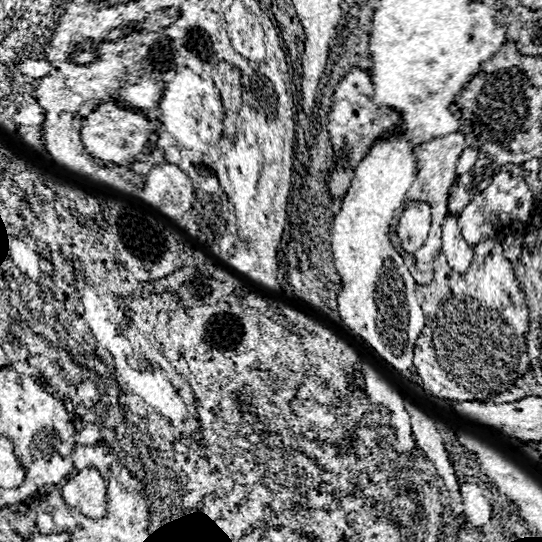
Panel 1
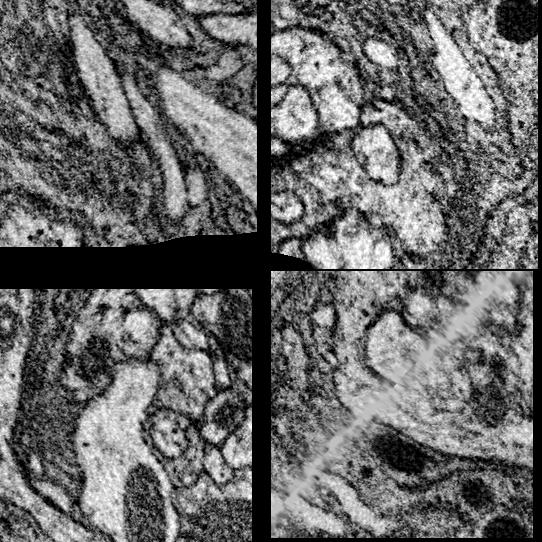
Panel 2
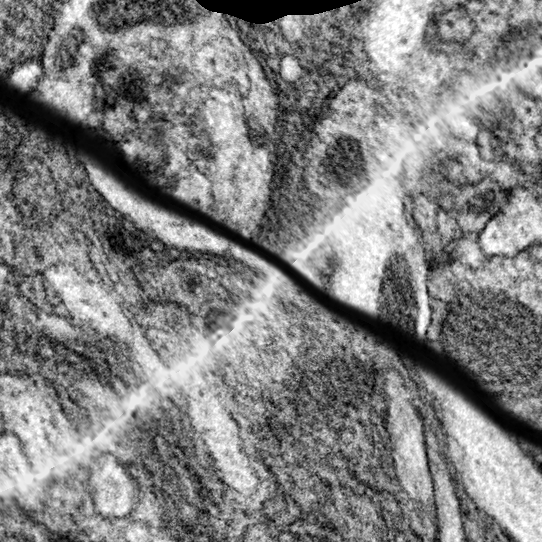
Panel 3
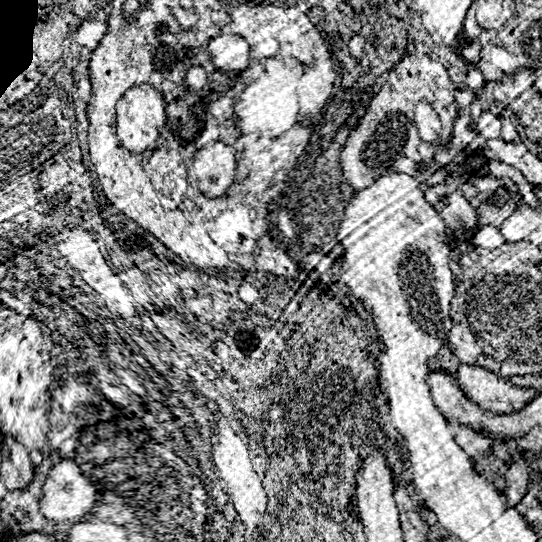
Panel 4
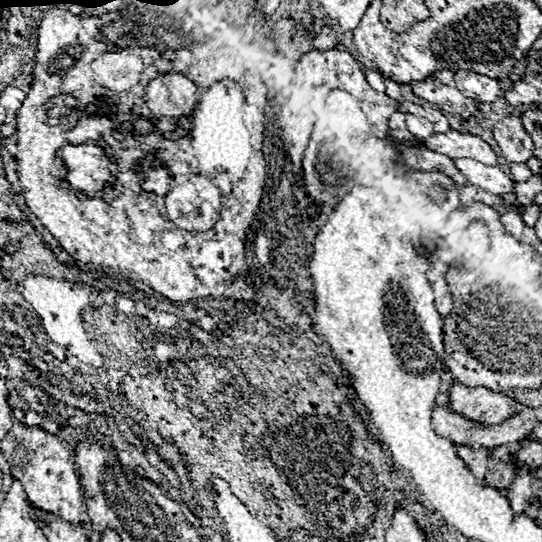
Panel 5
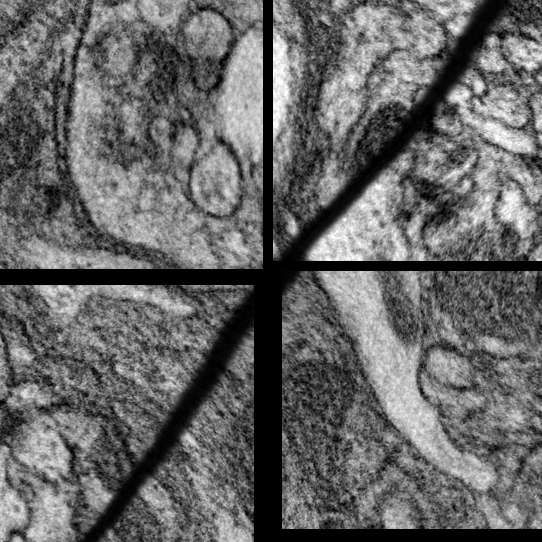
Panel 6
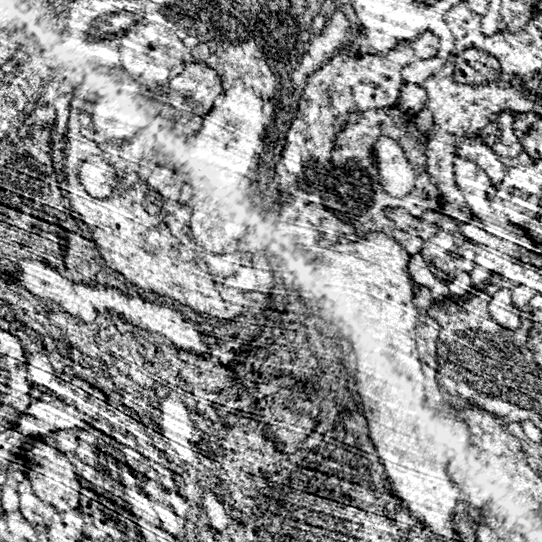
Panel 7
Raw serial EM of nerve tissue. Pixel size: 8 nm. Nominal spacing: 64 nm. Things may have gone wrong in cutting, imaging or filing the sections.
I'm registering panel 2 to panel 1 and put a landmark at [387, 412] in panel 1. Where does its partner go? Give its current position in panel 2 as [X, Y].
[95, 70]

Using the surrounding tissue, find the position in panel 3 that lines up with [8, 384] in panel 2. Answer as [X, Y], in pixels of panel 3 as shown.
[260, 179]

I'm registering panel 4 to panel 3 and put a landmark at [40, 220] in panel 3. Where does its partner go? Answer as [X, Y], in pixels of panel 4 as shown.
[55, 210]

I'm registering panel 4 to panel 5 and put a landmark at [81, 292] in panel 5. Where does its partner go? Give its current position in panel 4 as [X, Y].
[108, 229]

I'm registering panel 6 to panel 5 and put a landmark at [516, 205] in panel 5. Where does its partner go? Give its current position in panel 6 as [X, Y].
[534, 166]

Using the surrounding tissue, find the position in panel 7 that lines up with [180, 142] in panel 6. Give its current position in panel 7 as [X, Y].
[181, 188]

